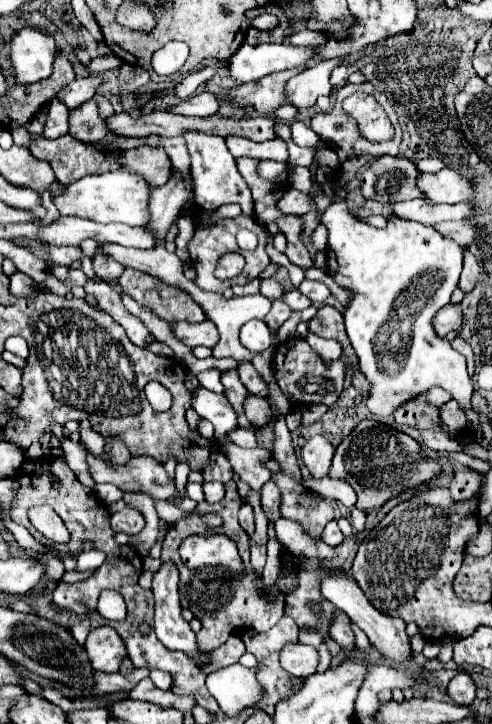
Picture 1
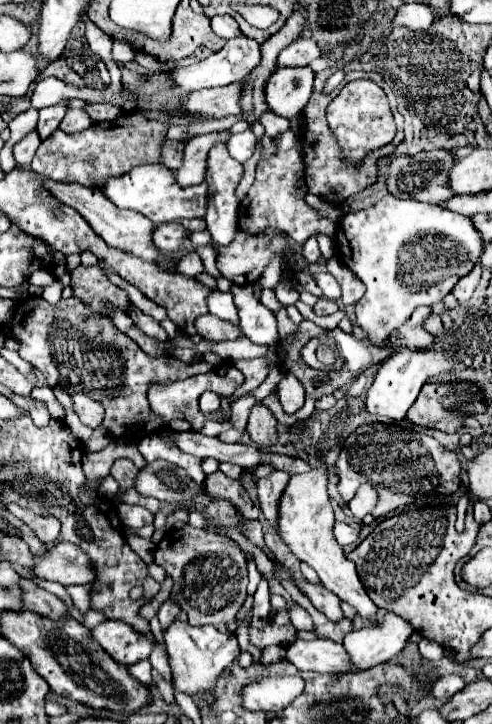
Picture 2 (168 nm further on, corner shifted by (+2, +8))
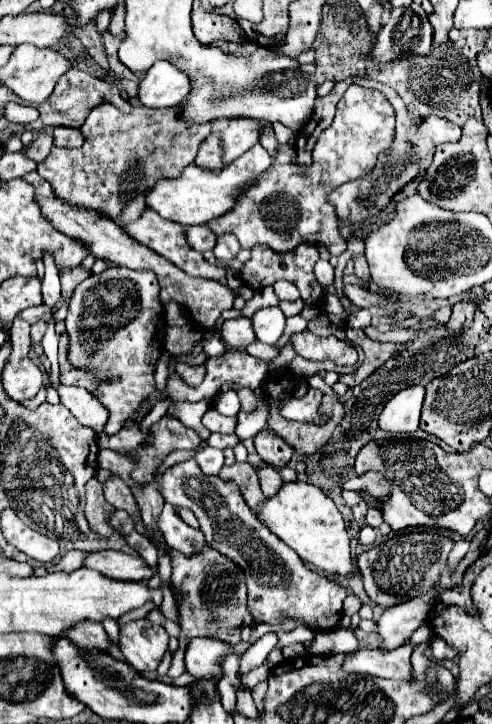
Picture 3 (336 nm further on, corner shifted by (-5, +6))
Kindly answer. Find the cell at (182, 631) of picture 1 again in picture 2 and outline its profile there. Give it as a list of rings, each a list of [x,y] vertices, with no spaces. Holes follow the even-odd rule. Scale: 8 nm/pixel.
[[[172,621],[164,631],[164,641],[168,647],[168,663],[172,669],[172,683],[178,691],[200,697],[208,707],[214,703],[214,687],[220,673],[240,655],[240,647],[234,635],[222,635],[214,627],[192,627],[186,621]]]

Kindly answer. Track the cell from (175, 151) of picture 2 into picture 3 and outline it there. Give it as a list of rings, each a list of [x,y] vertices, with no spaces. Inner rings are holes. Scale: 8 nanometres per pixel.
[[[211,133],[199,147],[197,159],[193,165],[199,165],[203,169],[219,169],[221,165],[221,145],[219,145],[219,133]]]

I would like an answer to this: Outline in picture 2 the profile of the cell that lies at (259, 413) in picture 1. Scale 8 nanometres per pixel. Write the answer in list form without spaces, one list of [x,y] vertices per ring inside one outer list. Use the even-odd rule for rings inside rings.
[[[256,405],[250,413],[250,419],[248,419],[248,425],[246,425],[246,431],[250,435],[250,439],[254,443],[258,443],[260,447],[270,447],[276,443],[278,439],[278,433],[276,433],[276,417],[264,407],[264,405]]]

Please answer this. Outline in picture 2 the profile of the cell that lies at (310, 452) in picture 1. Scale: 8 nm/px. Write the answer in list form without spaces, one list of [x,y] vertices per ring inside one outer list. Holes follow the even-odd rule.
[[[316,467],[304,475],[292,475],[288,481],[280,505],[278,505],[278,535],[282,541],[290,547],[290,551],[304,563],[308,563],[320,577],[322,585],[336,593],[342,601],[350,603],[354,609],[358,609],[358,615],[366,619],[374,619],[378,615],[378,607],[372,603],[372,599],[366,595],[366,589],[356,573],[354,563],[344,555],[342,547],[338,545],[332,527],[334,527],[334,511],[328,499],[328,477],[326,467]]]

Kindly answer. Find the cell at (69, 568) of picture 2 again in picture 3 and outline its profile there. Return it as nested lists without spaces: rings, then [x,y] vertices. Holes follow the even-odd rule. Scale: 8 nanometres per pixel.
[[[111,549],[87,553],[83,565],[99,571],[109,579],[119,579],[119,581],[143,581],[153,575],[149,565],[141,557],[125,555],[121,551],[111,551]]]

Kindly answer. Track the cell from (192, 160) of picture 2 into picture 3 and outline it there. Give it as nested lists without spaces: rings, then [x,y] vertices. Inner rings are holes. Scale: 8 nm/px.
[[[231,119],[229,127],[221,133],[223,165],[229,165],[247,149],[251,149],[259,139],[259,127],[263,121],[257,119]]]

